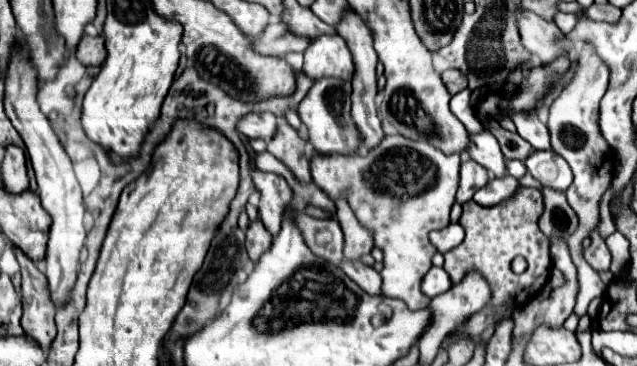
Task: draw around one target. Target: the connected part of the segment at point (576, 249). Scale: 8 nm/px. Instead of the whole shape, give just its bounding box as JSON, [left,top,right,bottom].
[548,44,614,318]

